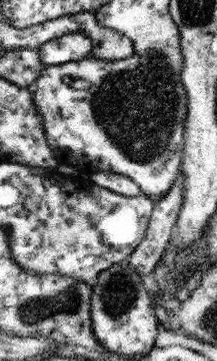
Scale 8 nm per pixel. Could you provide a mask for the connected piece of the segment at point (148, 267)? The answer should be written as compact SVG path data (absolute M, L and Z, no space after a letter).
M180 170L176 184L173 184L173 188L167 194L160 196L160 200L156 202L144 240L128 258L128 266L133 267L135 272L141 273L141 278L145 278L145 274L153 272L158 262L164 257L164 252L170 244L177 223L182 197L183 170Z

